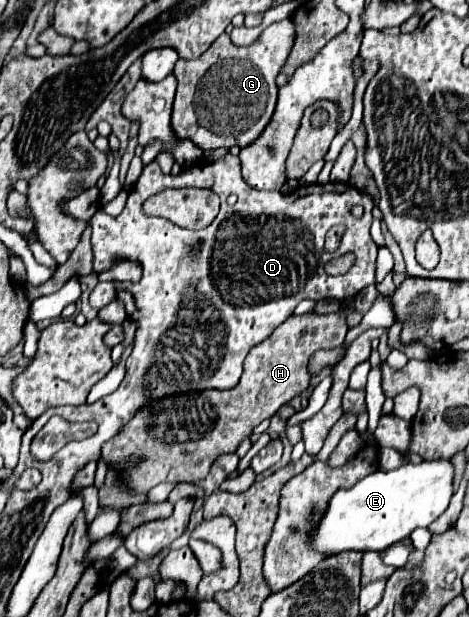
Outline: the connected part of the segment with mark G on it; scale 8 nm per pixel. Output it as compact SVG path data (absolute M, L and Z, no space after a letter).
M290 18L270 24L252 44L236 46L224 32L216 42L196 60L178 60L174 76L178 80L172 132L176 138L188 138L200 150L230 148L234 144L246 146L270 122L276 106L276 76L284 66L290 46L294 44L294 26Z

